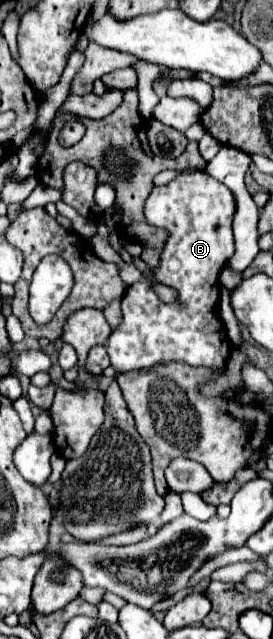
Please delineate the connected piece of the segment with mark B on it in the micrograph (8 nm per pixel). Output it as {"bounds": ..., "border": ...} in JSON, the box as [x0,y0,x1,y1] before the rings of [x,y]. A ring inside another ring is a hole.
{"bounds":[107,171,235,373],"border":[[[205,171],[179,173],[167,185],[151,191],[145,201],[147,223],[163,227],[171,235],[163,245],[159,267],[143,273],[143,279],[125,291],[123,321],[107,339],[107,353],[117,371],[141,371],[171,361],[209,367],[217,373],[223,371],[233,347],[225,337],[217,309],[219,271],[235,251],[231,231],[233,213],[235,199],[231,191]],[[155,283],[175,289],[177,301],[165,305],[153,289]]]}

